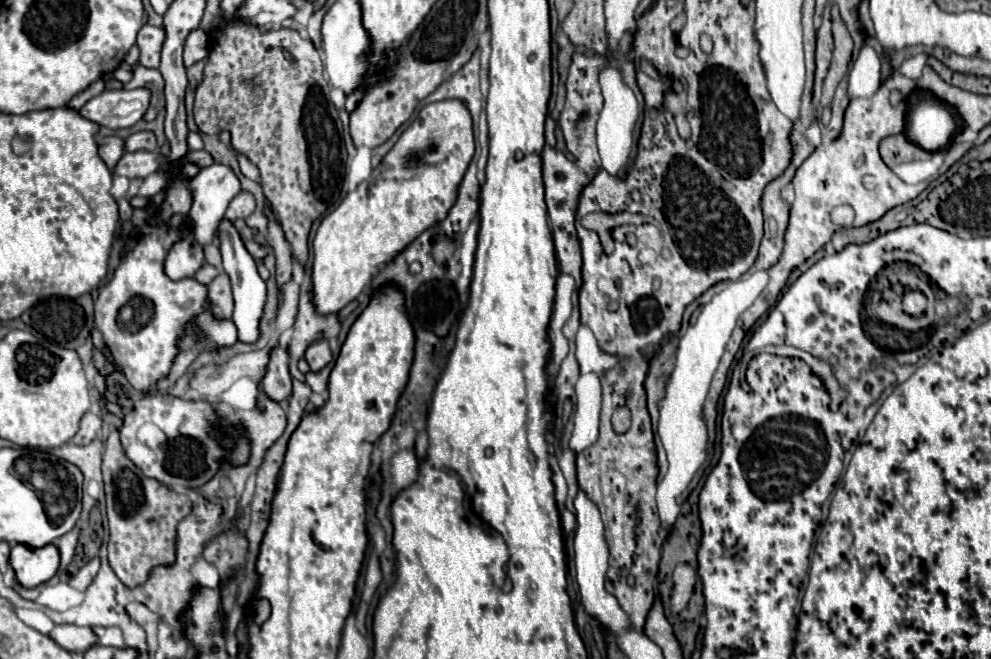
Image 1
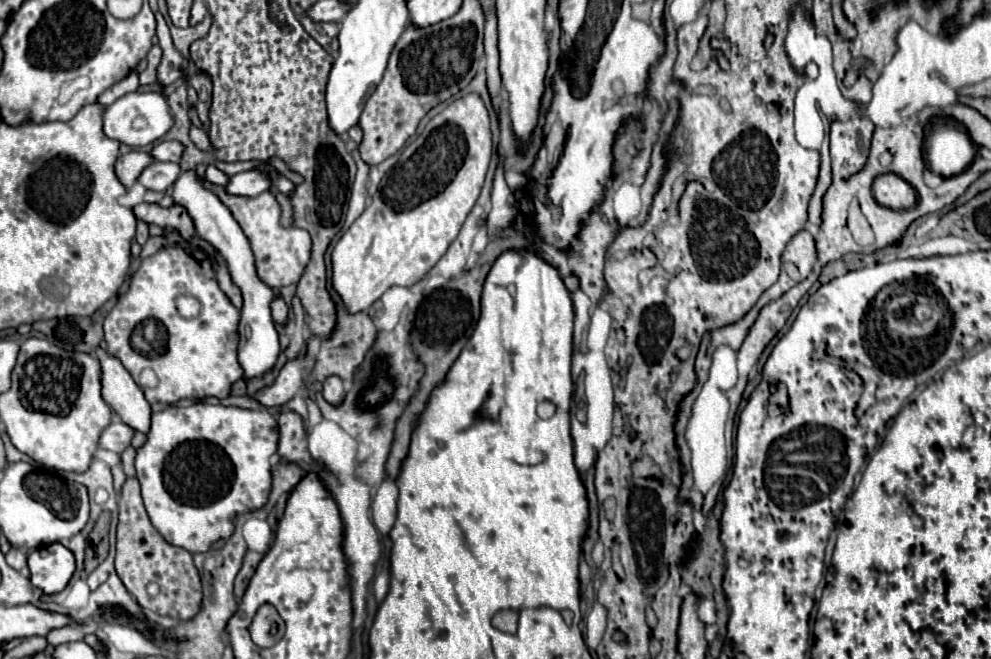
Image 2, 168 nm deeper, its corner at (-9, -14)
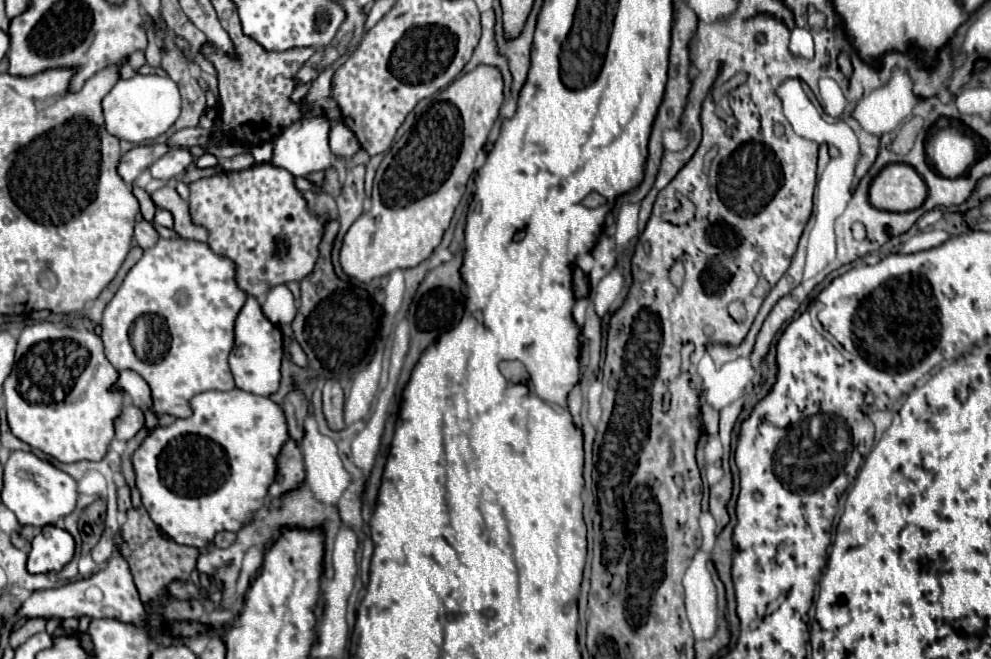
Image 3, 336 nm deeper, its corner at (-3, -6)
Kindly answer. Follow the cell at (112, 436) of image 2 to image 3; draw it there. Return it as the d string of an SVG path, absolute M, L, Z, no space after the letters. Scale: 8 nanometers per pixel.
M125 404L121 418L117 420L117 430L115 430L115 438L117 440L131 440L141 428L145 428L145 414L139 406L131 406Z

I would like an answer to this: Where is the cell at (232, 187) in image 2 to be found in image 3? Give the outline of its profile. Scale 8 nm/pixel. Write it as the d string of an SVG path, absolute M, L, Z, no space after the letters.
M325 116L305 118L301 122L283 128L283 132L275 138L275 152L271 164L283 166L293 176L303 176L303 178L307 178L313 172L327 170L333 164L333 154L329 150L329 128L331 122Z

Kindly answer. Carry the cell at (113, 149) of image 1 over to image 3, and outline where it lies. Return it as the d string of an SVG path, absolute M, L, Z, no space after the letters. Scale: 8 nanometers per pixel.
M149 144L149 146L131 148L127 154L123 154L119 162L119 176L127 184L133 184L143 170L147 170L155 160L159 160L169 150L171 150L169 144Z

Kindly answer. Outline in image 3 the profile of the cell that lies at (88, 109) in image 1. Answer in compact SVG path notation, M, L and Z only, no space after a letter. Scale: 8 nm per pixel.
M135 74L133 78L119 80L111 92L103 98L103 114L105 126L109 134L117 136L119 140L127 140L133 144L143 144L147 140L155 140L157 136L165 134L181 112L181 96L177 84L159 74Z

